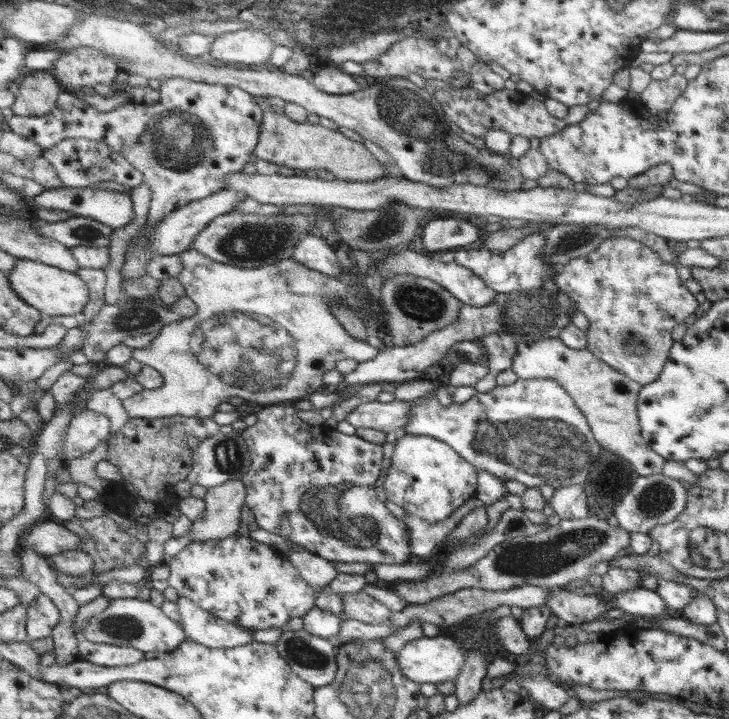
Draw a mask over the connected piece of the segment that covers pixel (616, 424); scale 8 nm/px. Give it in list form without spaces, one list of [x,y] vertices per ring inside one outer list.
[[[559,337],[520,339],[516,343],[516,353],[512,357],[510,369],[522,380],[556,380],[570,394],[578,410],[586,416],[590,431],[601,448],[624,458],[638,476],[650,476],[663,471],[665,458],[654,452],[641,436],[636,403],[642,386],[638,382],[614,370],[588,349],[578,350],[566,346]]]

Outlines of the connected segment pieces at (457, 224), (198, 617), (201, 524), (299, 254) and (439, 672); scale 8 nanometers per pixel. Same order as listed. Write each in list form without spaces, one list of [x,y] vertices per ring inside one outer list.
[[[436,217],[423,232],[423,245],[427,252],[460,249],[460,246],[476,242],[480,228],[464,220]]]
[[[180,596],[177,600],[183,626],[191,639],[212,649],[234,649],[256,641],[257,630],[233,624],[204,610],[194,600]]]
[[[244,480],[228,483],[208,490],[207,512],[204,518],[193,521],[189,535],[194,541],[224,540],[238,534],[243,522],[249,489]]]
[[[304,235],[302,243],[298,243],[294,258],[314,270],[329,274],[329,276],[341,276],[344,273],[334,248],[323,236]]]
[[[437,636],[422,637],[408,642],[397,653],[402,673],[421,684],[440,685],[447,680],[457,683],[463,657],[463,648],[456,638]]]

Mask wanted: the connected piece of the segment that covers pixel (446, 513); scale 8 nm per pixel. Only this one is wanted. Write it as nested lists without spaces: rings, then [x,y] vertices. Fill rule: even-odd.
[[[403,433],[396,441],[384,488],[387,498],[408,513],[438,524],[450,518],[476,492],[476,467],[443,440]]]

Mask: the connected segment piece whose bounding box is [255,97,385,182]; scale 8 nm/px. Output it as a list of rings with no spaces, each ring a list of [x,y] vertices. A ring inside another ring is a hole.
[[[257,97],[258,104],[264,108],[264,128],[260,143],[256,146],[255,156],[290,169],[328,170],[336,177],[349,182],[376,181],[385,177],[383,164],[363,142],[354,142],[342,131],[316,125],[309,121],[298,123],[286,114],[274,112],[267,97]]]

